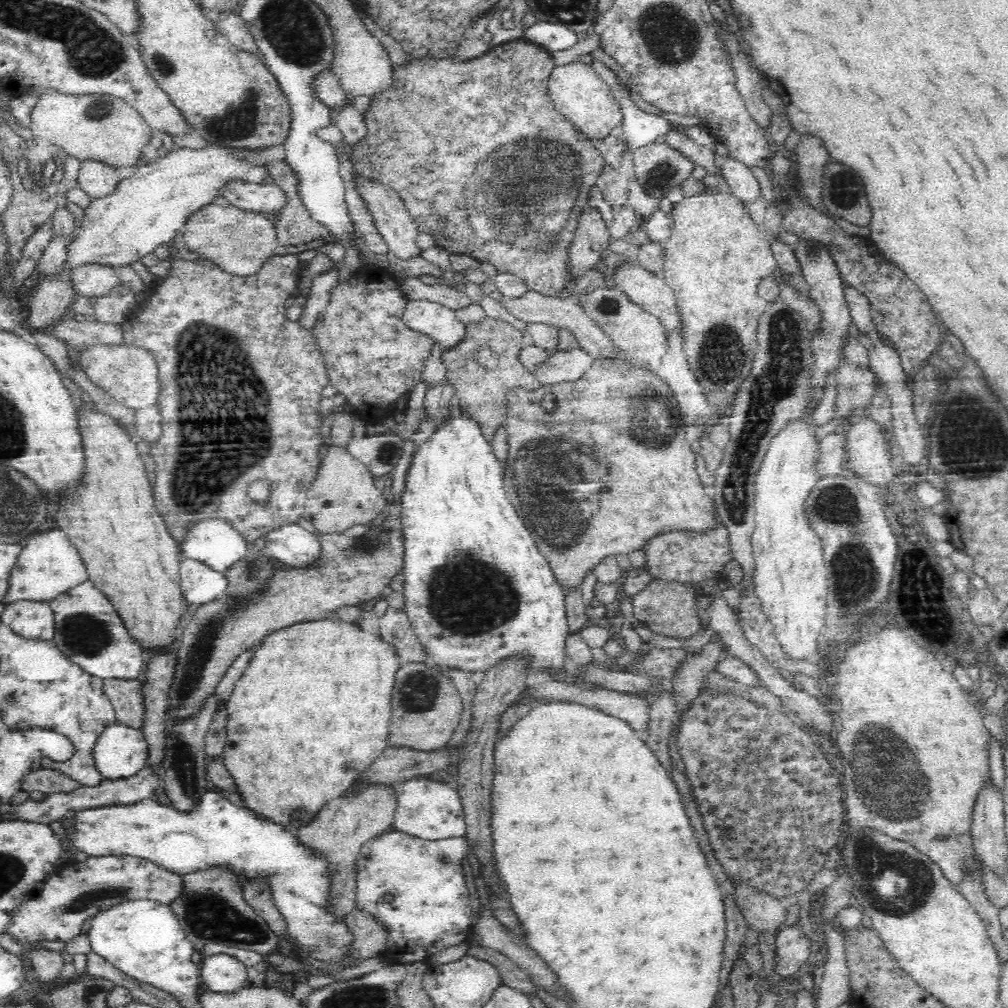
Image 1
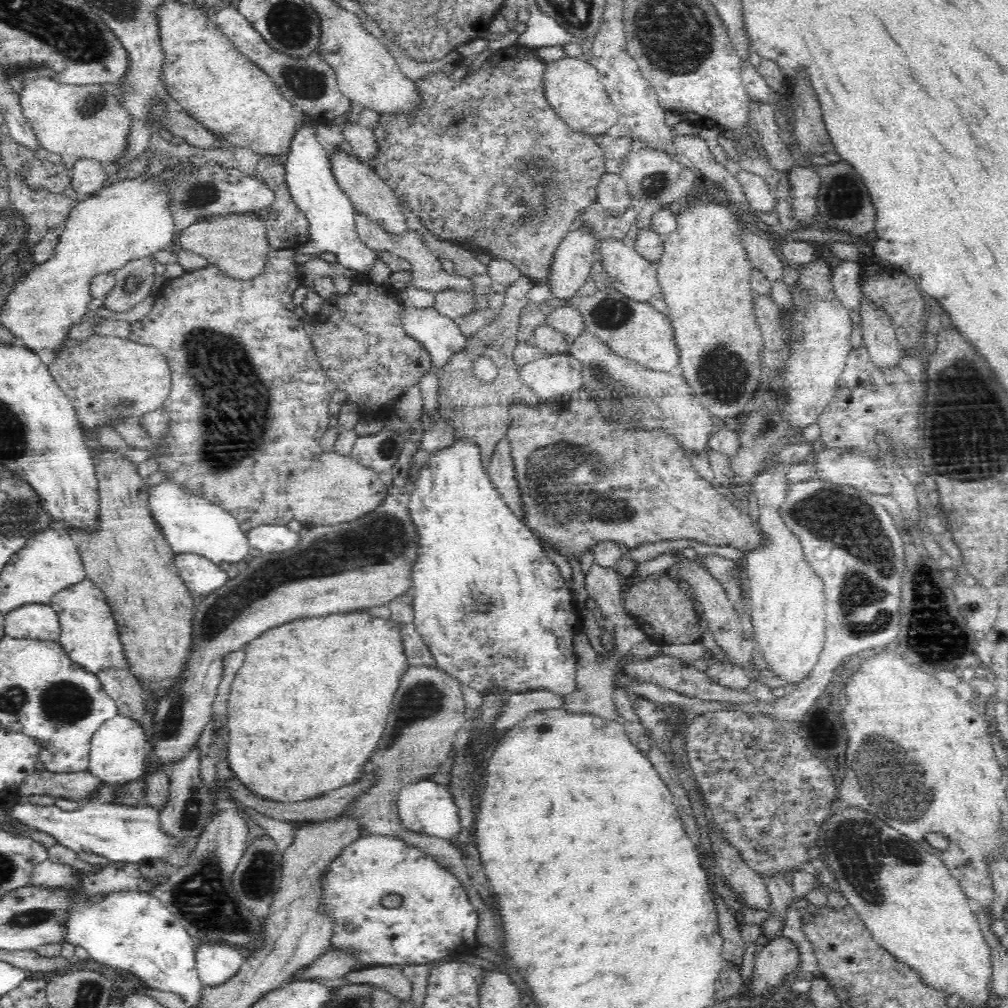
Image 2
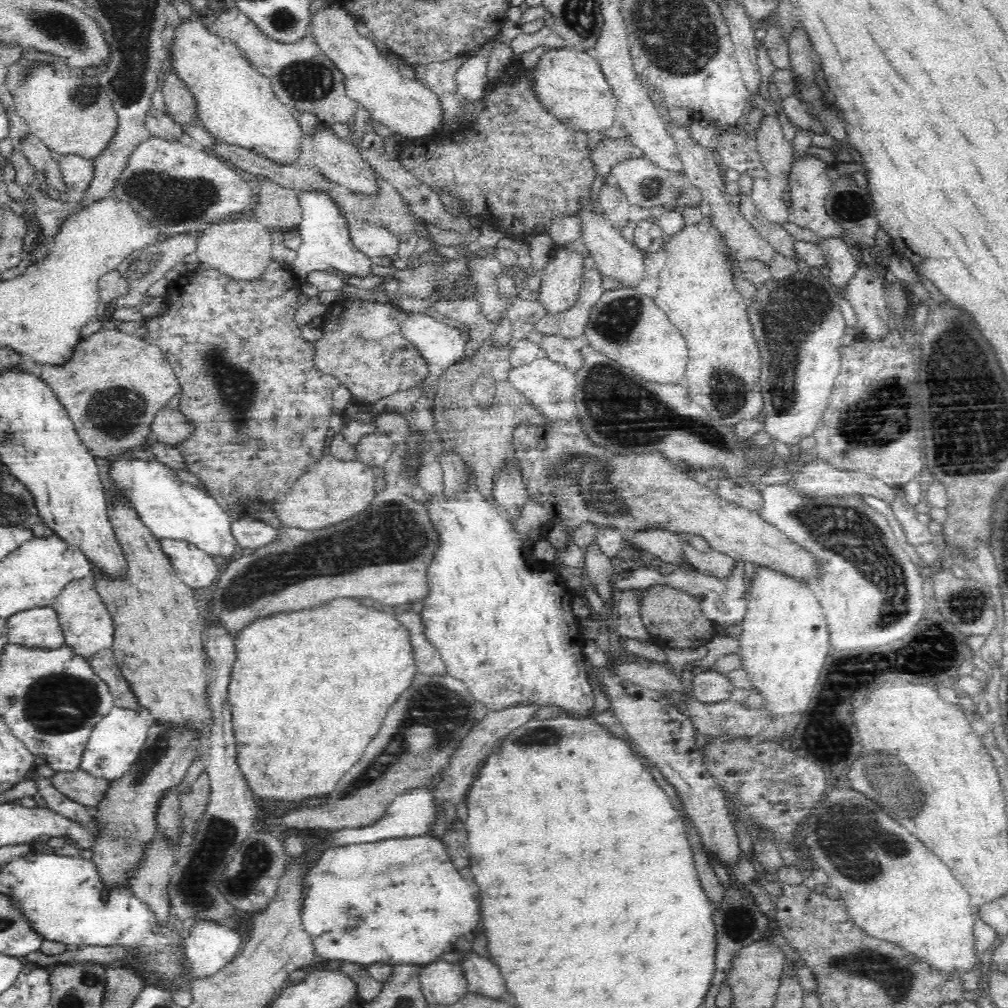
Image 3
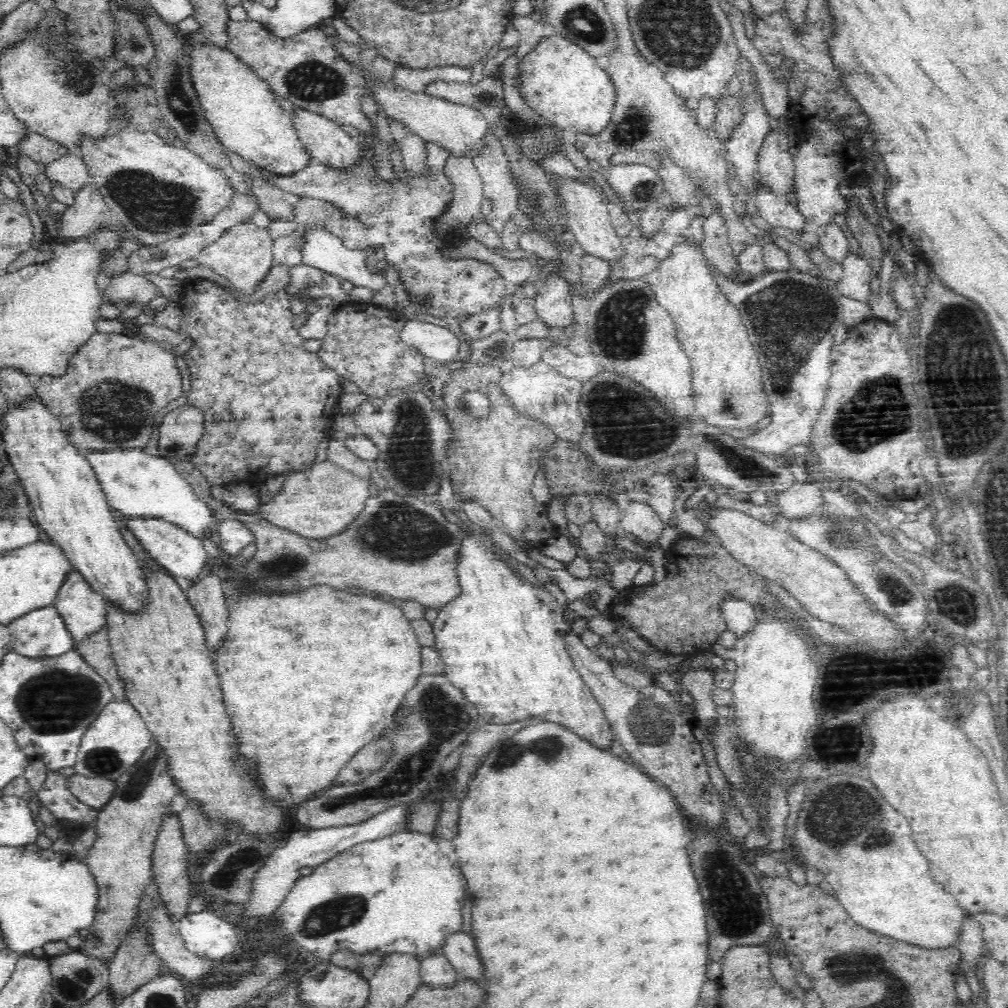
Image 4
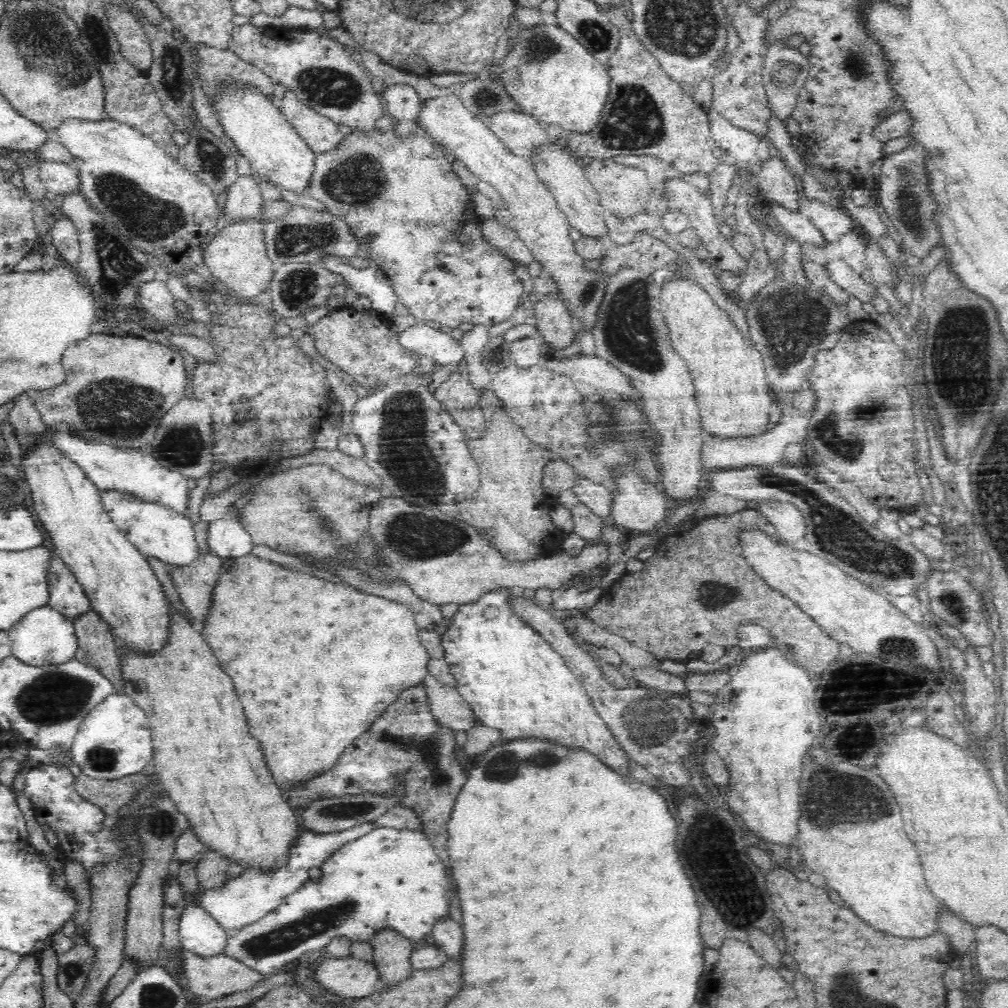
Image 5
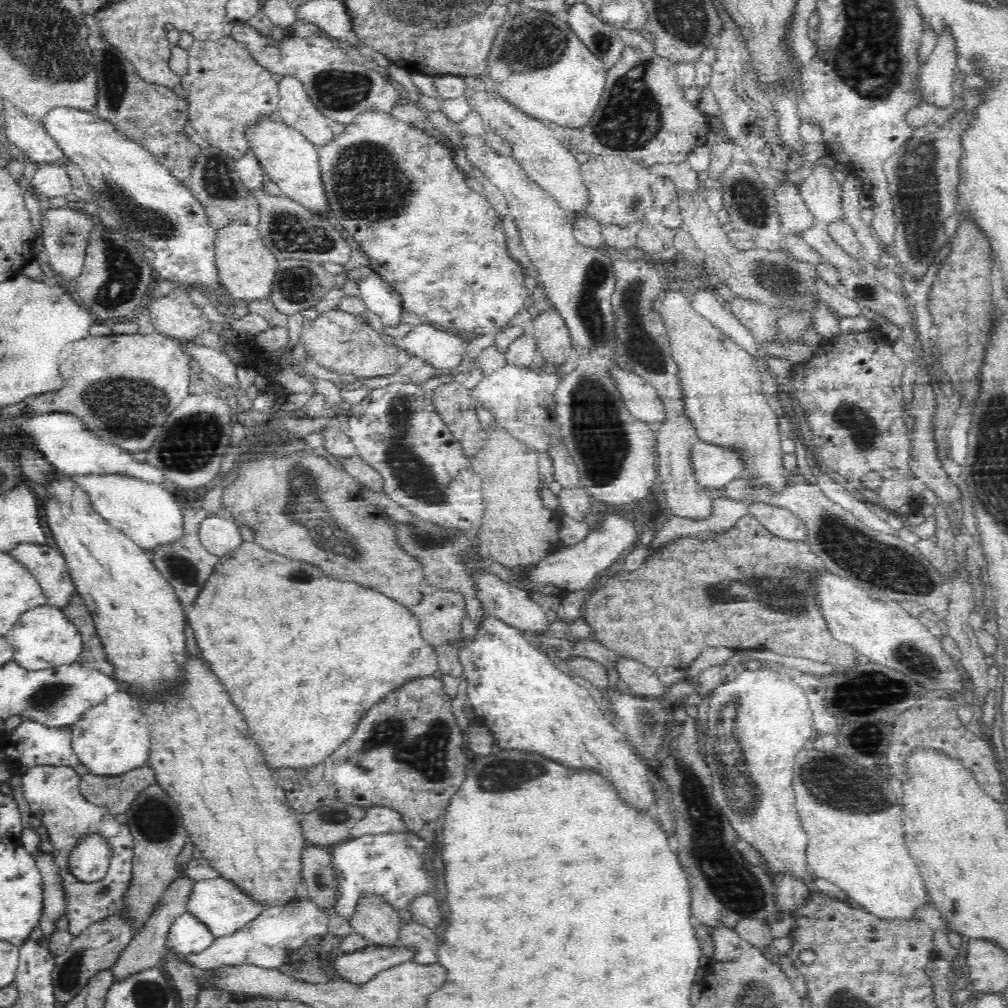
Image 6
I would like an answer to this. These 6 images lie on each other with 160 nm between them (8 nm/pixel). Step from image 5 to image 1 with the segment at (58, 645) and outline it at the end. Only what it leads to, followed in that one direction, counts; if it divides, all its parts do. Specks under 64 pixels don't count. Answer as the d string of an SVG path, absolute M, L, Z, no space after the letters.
M22 600L5 605L1 623L22 638L52 641L55 636L54 611L48 602Z

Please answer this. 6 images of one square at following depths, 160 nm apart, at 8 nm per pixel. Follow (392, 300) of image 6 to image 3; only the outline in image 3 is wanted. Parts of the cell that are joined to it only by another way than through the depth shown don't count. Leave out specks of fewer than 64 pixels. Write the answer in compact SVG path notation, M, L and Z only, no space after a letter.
M300 192L300 206L303 212L303 221L298 230L301 236L300 248L296 250L298 256L291 265L292 275L296 281L307 288L307 277L310 272L338 270L342 274L366 278L372 275L372 262L369 256L356 250L352 244L348 220L334 204L326 192Z

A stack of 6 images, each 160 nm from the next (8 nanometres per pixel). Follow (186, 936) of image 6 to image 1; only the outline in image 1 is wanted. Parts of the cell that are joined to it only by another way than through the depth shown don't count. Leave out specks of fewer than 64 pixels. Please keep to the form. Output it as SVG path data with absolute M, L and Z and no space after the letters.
M228 954L204 956L199 967L201 984L210 991L234 992L248 980L246 965Z

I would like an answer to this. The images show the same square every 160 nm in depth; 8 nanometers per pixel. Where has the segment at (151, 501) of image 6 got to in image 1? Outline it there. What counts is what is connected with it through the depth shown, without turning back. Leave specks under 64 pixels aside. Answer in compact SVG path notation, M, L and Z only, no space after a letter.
M182 559L179 564L180 586L188 604L204 604L224 596L228 579L225 573L194 559Z

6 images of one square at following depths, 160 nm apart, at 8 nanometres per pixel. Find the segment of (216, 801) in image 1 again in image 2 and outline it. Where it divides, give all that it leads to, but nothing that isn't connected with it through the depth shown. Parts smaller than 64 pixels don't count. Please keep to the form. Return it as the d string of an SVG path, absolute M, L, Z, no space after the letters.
M100 799L81 803L79 809L64 812L58 806L34 806L34 804L16 804L7 809L5 818L21 824L30 830L37 830L56 838L58 842L74 852L89 852L104 856L118 863L138 863L160 857L175 868L184 866L191 850L182 850L175 846L175 840L169 840L159 830L160 812L149 805L124 807L113 803L104 803Z

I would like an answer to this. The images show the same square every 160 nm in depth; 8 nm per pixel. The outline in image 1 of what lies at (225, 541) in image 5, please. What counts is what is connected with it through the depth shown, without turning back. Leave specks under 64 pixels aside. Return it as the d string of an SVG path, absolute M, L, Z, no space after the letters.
M297 523L287 524L267 534L265 551L278 564L309 567L317 563L318 536Z

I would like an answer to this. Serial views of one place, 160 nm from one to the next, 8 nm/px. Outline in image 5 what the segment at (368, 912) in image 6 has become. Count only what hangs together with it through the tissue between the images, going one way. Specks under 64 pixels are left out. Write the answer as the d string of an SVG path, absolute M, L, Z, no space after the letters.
M380 927L377 931L373 932L373 935L367 941L372 945L372 959L376 962L376 966L378 966L380 976L379 983L375 987L376 993L386 985L401 981L410 974L412 968L409 958L414 942L406 937L406 935L394 929L394 927Z

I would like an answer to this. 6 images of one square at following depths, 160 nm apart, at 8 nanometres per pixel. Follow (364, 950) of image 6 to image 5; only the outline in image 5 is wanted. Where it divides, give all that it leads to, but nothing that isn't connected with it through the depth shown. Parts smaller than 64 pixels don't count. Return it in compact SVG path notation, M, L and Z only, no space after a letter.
M351 954L342 958L321 958L315 979L330 994L341 998L372 995L379 983L378 966L373 959L361 959Z

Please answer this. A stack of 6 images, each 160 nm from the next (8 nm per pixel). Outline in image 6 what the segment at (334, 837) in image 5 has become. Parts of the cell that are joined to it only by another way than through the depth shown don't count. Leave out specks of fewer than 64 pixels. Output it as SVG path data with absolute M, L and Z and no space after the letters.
M214 877L195 881L190 896L186 899L186 910L194 918L197 918L215 936L228 936L238 932L251 920L254 920L264 909L255 904L239 888L235 888L229 880L222 877Z

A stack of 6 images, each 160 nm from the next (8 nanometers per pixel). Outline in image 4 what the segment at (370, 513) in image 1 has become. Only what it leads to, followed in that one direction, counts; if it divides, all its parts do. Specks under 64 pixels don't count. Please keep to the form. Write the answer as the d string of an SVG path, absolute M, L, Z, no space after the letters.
M329 460L321 461L308 470L290 474L278 494L260 506L258 516L303 538L326 541L342 534L364 512L366 501L372 496L368 491L371 483L369 478L358 478Z

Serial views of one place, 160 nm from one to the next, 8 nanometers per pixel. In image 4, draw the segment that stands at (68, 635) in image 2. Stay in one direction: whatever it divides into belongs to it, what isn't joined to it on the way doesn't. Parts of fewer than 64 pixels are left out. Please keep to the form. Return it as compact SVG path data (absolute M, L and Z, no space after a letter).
M76 570L66 573L53 602L74 637L74 646L80 639L107 624L106 604Z

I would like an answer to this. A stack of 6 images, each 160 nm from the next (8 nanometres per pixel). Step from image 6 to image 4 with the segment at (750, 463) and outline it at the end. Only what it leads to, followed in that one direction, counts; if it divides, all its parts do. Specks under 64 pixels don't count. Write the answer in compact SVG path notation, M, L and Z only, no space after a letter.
M686 240L682 244L675 245L671 254L660 264L659 271L660 282L654 284L653 292L656 301L670 312L676 334L678 334L678 342L682 350L688 354L688 358L692 360L694 402L696 402L698 418L710 426L718 426L722 429L754 428L762 418L768 415L766 408L770 404L762 382L760 360L756 351L752 350L739 310L726 301L726 297L718 289L700 245L695 244L693 240Z

